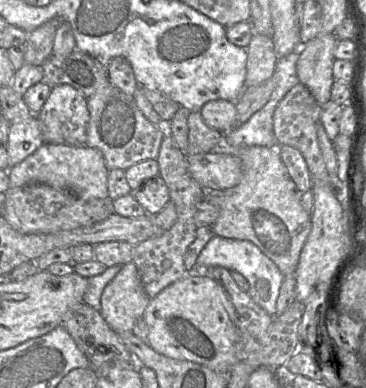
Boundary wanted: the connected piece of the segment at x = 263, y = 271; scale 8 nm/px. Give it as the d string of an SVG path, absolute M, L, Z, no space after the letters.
M216 234L199 254L194 271L203 272L214 266L221 266L242 274L249 283L248 294L250 297L269 315L274 317L284 276L277 265L254 243L248 240L224 238Z

